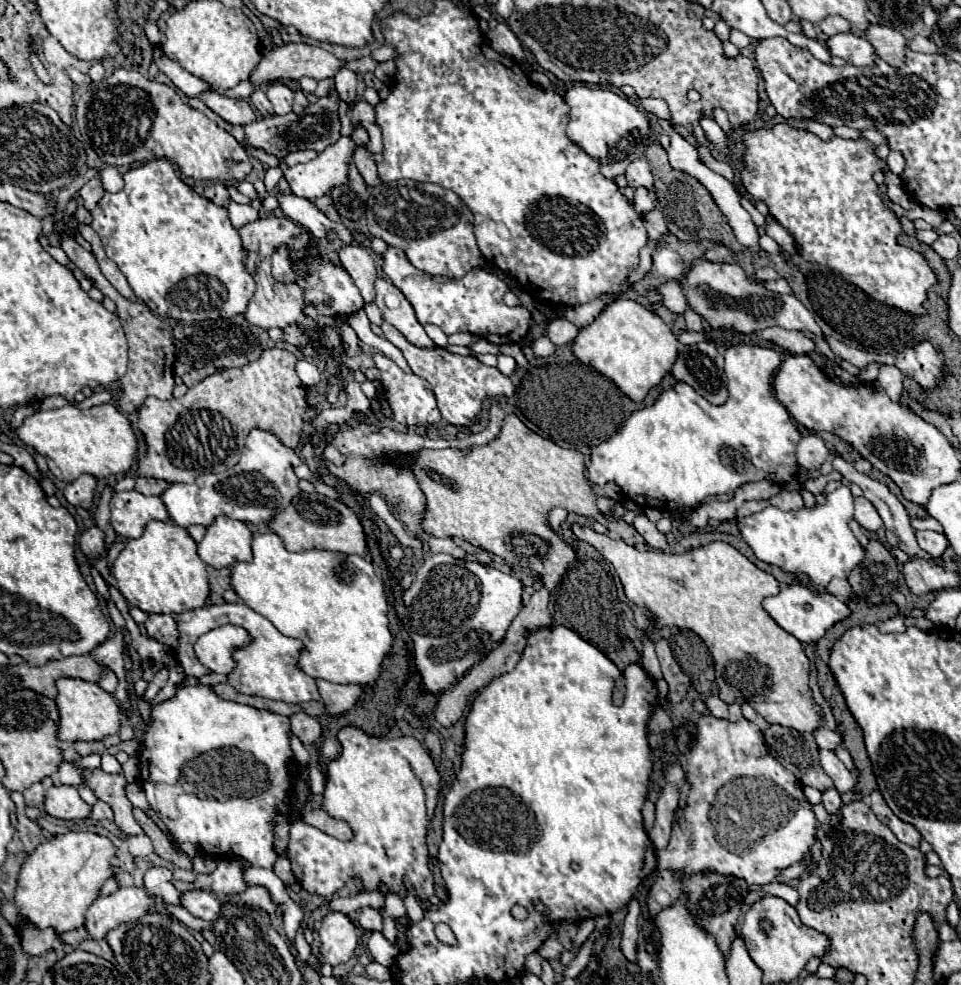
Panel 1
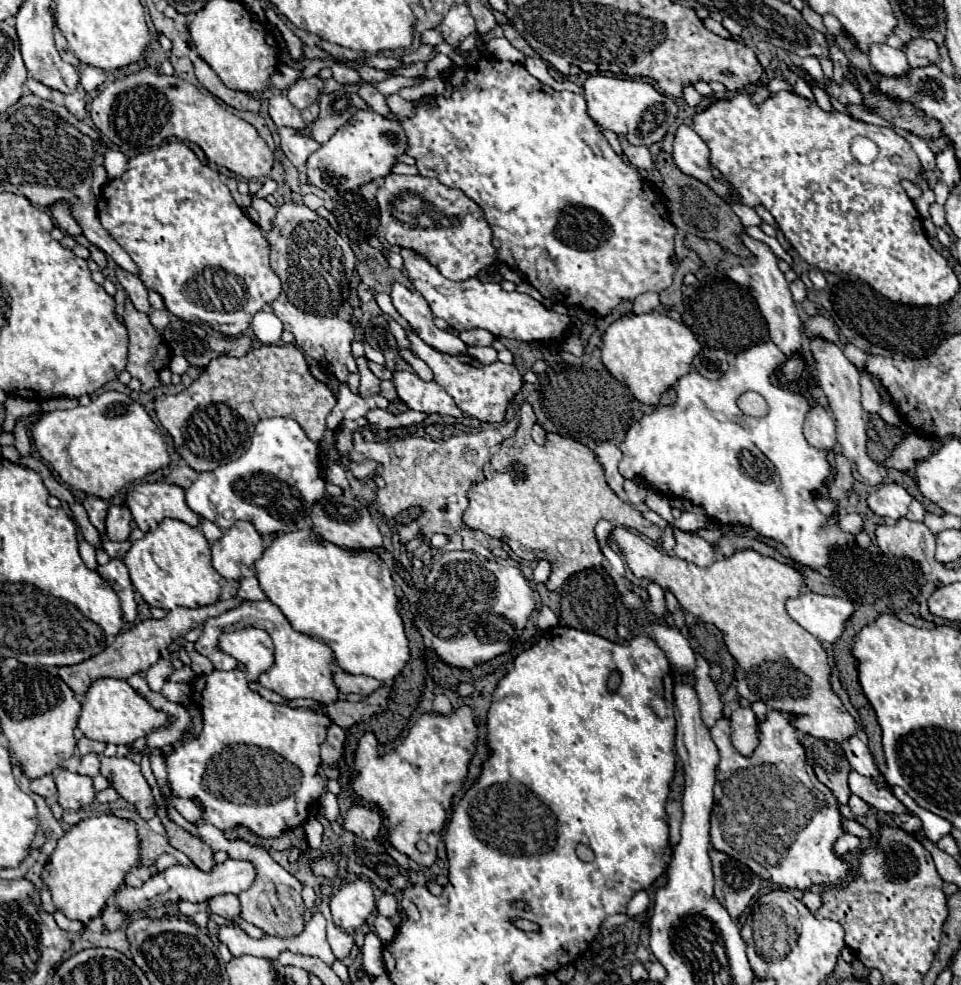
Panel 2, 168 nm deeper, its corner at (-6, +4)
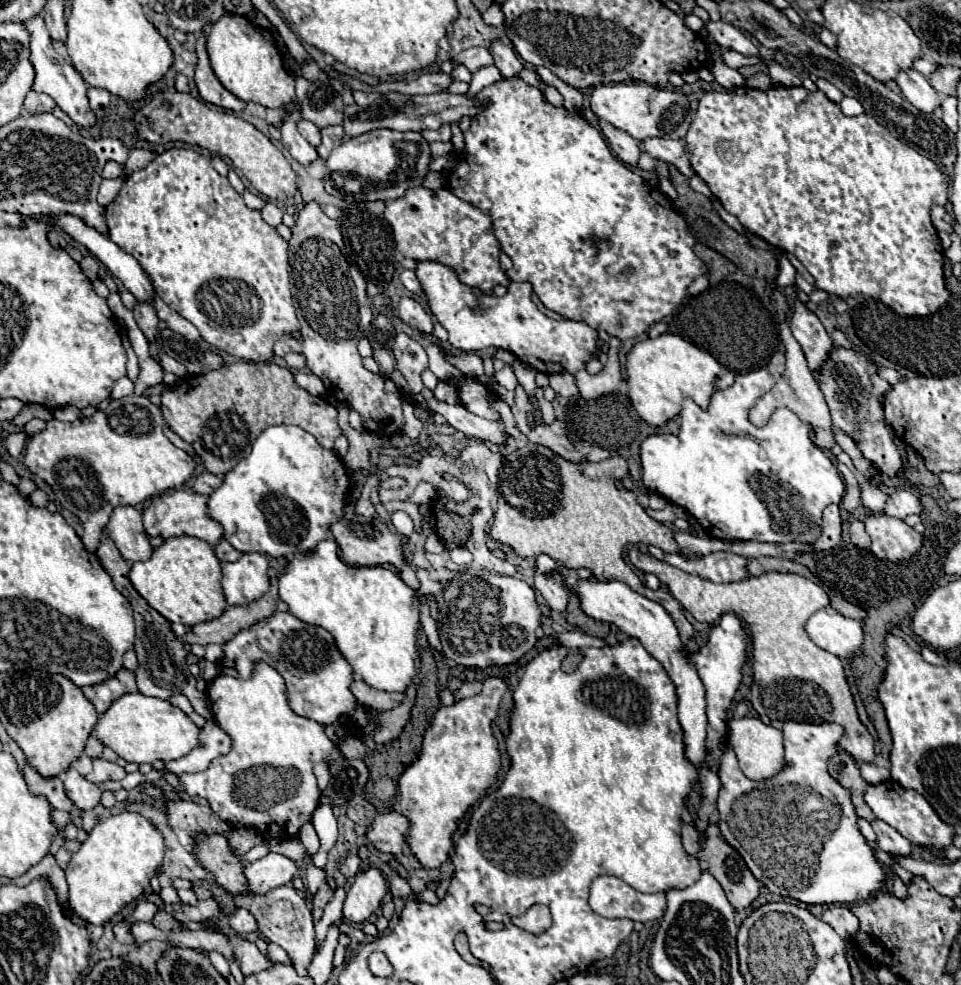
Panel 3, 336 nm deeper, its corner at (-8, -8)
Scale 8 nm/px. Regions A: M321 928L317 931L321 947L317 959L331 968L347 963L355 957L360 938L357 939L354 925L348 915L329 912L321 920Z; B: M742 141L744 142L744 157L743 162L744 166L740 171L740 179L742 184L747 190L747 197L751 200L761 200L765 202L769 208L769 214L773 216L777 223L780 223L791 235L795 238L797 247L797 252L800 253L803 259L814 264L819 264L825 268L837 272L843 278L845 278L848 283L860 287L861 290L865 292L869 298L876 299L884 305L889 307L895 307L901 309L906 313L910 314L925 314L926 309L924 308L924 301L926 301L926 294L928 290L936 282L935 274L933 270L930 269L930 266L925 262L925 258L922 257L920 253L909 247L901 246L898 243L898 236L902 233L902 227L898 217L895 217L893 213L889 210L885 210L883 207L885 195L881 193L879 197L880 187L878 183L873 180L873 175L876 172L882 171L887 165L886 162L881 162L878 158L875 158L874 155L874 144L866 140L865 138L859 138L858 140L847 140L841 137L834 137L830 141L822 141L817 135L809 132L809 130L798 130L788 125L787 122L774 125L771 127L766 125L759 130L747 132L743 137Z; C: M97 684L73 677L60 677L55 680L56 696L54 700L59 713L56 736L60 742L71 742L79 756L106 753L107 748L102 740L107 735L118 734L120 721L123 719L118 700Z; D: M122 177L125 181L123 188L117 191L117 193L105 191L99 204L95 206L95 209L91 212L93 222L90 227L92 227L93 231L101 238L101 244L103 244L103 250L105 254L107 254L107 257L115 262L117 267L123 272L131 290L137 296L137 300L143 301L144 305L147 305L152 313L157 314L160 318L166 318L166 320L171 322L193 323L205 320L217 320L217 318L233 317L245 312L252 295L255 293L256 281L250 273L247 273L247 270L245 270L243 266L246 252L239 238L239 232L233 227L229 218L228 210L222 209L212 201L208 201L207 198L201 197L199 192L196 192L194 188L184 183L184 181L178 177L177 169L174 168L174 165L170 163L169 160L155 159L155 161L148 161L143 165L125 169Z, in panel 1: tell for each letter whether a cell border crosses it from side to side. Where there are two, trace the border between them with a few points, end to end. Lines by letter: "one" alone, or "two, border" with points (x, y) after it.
A: one
B: one
C: two, border (101, 741), (74, 740), (71, 742)
D: one

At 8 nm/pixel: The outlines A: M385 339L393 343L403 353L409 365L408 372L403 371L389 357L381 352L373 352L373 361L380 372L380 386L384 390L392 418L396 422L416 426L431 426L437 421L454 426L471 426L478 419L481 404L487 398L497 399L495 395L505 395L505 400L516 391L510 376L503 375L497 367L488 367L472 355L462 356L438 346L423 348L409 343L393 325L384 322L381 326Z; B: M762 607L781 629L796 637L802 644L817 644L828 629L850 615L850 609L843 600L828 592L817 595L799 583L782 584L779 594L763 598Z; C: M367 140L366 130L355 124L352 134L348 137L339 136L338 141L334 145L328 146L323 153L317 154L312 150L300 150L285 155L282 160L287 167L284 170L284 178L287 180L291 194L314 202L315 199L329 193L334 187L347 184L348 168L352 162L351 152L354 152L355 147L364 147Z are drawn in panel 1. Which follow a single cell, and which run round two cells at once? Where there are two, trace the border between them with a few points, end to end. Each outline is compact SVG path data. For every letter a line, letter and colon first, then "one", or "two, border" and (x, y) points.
A: two, border (409, 371), (420, 376), (430, 386), (443, 422)
B: one
C: two, border (317, 154), (311, 160), (287, 167)

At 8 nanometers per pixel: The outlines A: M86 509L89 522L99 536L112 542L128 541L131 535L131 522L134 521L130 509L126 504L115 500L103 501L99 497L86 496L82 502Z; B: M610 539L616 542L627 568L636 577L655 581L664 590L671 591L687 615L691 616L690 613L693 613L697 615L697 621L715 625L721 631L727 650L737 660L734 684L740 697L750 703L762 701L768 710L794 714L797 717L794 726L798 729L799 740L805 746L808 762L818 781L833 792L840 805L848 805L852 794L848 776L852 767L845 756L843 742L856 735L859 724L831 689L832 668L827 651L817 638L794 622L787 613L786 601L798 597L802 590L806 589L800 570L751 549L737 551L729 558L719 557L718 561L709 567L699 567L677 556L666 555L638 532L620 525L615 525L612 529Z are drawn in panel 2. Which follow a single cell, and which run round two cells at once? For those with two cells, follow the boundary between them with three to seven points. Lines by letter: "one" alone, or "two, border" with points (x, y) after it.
A: two, border (111, 502), (105, 517), (105, 533), (103, 536)
B: two, border (798, 732), (804, 731), (813, 736), (842, 744)

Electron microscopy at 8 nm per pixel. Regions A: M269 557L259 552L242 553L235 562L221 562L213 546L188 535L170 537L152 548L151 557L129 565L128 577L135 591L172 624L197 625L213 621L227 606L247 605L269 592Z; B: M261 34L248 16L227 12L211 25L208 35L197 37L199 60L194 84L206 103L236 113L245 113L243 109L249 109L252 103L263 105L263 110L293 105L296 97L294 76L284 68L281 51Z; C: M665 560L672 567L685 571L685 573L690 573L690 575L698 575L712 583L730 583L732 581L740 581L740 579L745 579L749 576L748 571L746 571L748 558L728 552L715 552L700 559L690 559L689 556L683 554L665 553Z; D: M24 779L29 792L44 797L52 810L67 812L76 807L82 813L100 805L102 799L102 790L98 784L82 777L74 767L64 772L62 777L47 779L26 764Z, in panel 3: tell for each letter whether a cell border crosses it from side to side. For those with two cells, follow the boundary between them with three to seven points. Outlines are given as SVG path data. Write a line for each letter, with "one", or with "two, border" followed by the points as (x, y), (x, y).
A: two, border (221, 562), (220, 584), (228, 605)
B: two, border (206, 35), (205, 49), (210, 67), (216, 78), (249, 106)
C: one
D: two, border (62, 776), (64, 793), (74, 806)

